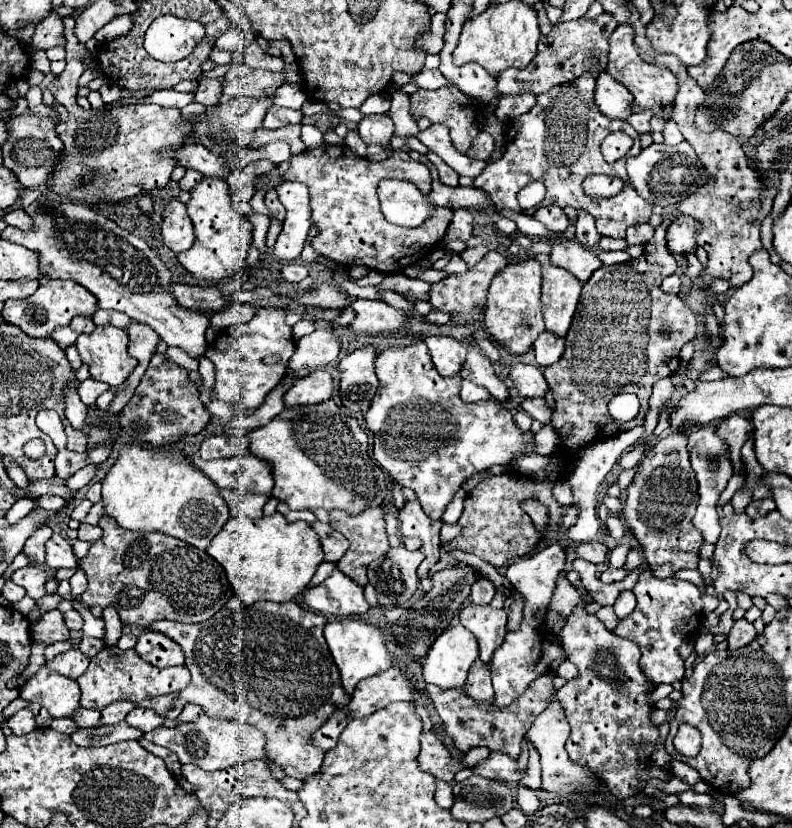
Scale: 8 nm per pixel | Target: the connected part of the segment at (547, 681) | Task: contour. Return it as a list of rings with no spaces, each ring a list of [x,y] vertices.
[[[548,672],[544,675],[551,676],[541,676],[536,681],[532,681],[528,689],[514,703],[510,703],[504,709],[494,709],[494,711],[492,711],[492,701],[476,701],[466,695],[464,687],[440,689],[436,685],[426,685],[426,691],[436,707],[438,717],[444,723],[446,733],[452,737],[458,751],[468,753],[472,747],[488,747],[490,751],[502,751],[508,757],[518,759],[522,753],[522,747],[520,747],[522,737],[526,735],[528,727],[532,725],[536,716],[548,707],[550,696],[555,691],[553,673]]]

